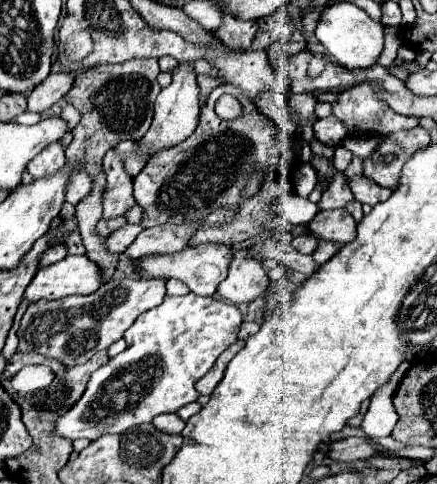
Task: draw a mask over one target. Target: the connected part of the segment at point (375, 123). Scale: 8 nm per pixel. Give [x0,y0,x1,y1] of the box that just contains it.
[332,85,418,135]

